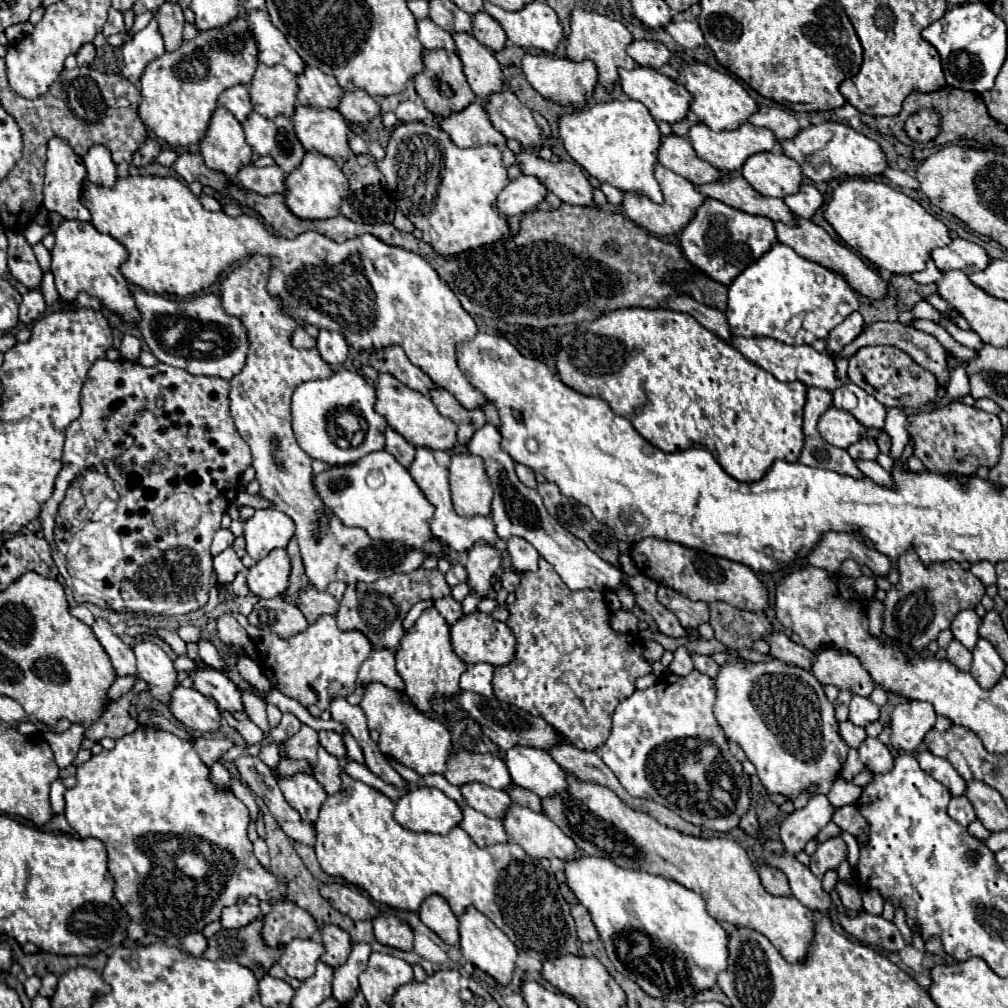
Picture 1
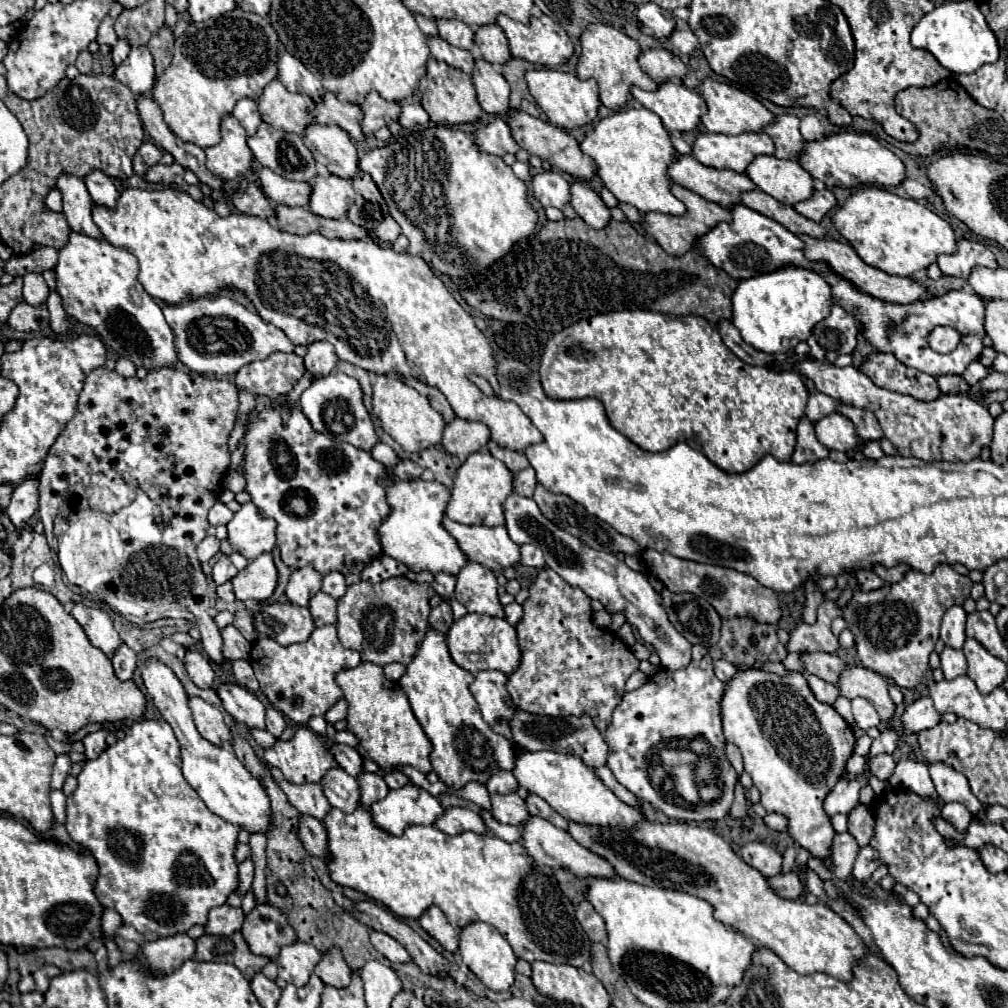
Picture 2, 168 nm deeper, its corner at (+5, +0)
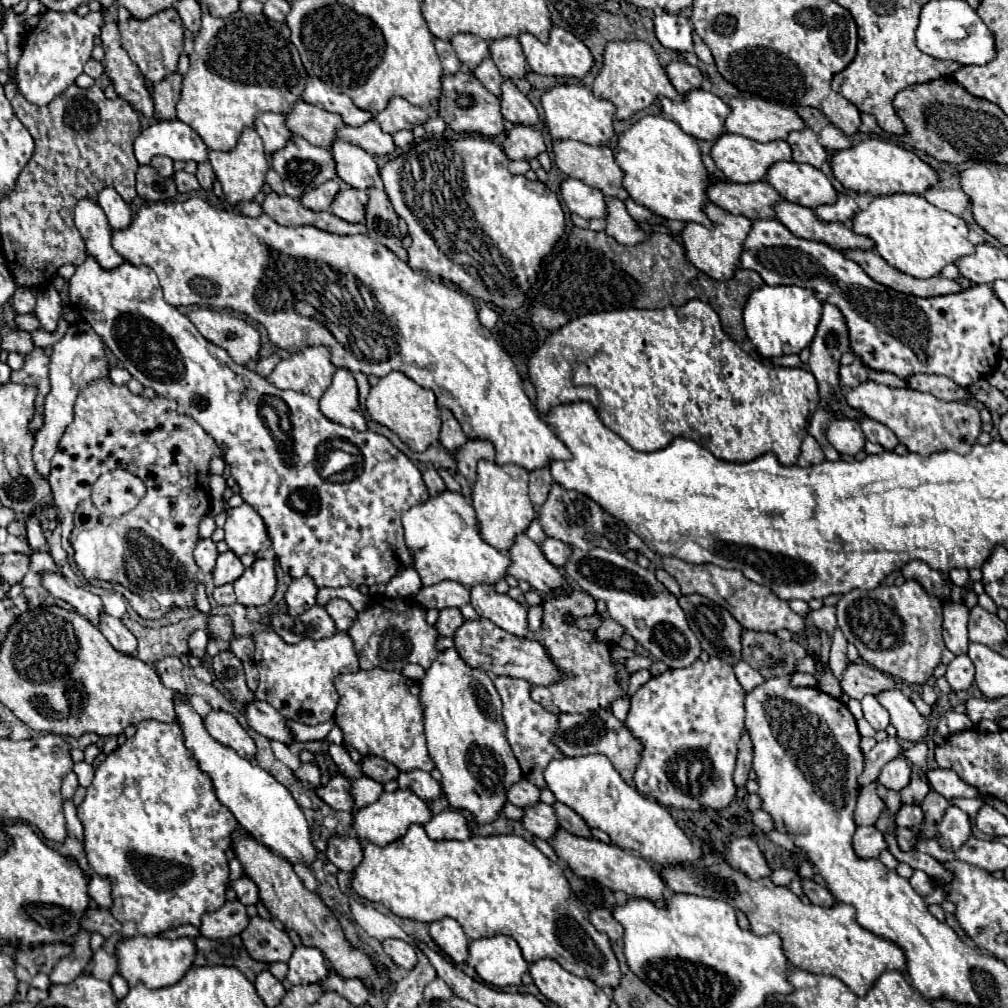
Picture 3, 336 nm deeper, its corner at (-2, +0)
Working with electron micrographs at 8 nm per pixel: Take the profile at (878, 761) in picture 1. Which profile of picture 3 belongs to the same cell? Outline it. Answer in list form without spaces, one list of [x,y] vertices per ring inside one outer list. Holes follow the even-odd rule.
[[[898,756],[898,758],[890,760],[890,762],[882,768],[882,772],[880,772],[880,776],[878,776],[878,782],[880,782],[882,786],[890,788],[890,790],[900,792],[902,788],[908,786],[910,774],[912,774],[912,770],[910,770],[906,758],[904,758],[904,756]]]

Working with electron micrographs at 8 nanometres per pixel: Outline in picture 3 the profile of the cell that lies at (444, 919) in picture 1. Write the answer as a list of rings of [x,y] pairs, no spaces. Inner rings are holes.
[[[442,918],[430,924],[430,936],[440,946],[444,954],[448,954],[456,964],[466,962],[468,958],[468,938],[462,926],[452,918]]]

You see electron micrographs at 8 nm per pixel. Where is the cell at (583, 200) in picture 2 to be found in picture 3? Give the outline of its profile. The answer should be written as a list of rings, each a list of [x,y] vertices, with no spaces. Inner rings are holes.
[[[608,198],[608,228],[606,234],[610,234],[620,244],[640,244],[646,238],[650,238],[650,232],[644,232],[640,224],[626,212],[624,202],[616,198]]]

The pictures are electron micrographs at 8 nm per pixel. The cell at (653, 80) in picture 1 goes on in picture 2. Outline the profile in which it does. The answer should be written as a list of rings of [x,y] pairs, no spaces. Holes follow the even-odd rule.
[[[671,80],[659,84],[653,92],[633,86],[631,96],[647,110],[655,112],[663,126],[671,132],[695,130],[699,116],[705,112],[705,100],[697,94],[697,90],[685,88],[683,84]]]

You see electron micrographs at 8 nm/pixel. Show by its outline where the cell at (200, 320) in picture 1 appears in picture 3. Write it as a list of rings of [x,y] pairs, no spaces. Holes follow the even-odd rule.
[[[196,308],[188,314],[188,318],[194,322],[200,334],[204,334],[204,338],[228,350],[236,362],[250,364],[254,358],[258,358],[260,334],[256,326],[212,308]]]

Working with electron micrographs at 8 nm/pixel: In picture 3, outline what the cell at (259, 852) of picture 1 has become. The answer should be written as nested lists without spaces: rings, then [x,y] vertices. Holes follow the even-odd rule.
[[[240,878],[234,882],[234,890],[238,894],[238,900],[244,904],[244,906],[250,906],[250,904],[256,904],[258,902],[258,890],[256,890],[256,884],[250,880],[250,878]]]

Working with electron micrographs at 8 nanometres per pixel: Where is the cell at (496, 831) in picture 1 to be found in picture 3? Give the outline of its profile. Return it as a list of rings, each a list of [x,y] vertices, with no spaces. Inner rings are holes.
[[[446,810],[432,816],[424,824],[424,830],[432,840],[468,840],[470,838],[468,822],[456,810]]]

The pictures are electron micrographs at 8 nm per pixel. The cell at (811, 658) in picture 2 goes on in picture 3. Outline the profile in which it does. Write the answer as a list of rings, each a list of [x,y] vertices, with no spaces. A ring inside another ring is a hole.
[[[864,662],[850,664],[848,670],[844,672],[844,678],[840,680],[840,684],[842,684],[842,690],[850,698],[858,698],[858,700],[862,700],[866,694],[876,696],[880,692],[904,686],[902,682],[896,682],[890,674],[884,674]]]

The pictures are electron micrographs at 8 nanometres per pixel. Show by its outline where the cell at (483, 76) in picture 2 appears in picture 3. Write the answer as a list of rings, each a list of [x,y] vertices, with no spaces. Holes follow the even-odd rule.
[[[504,80],[502,84],[500,102],[502,102],[502,116],[508,122],[524,124],[524,126],[538,124],[538,110],[510,80]]]

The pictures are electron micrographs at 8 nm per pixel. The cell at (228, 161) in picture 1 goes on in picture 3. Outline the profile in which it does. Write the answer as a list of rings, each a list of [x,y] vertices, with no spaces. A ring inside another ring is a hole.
[[[248,128],[242,132],[238,146],[232,152],[210,152],[208,160],[214,168],[216,178],[222,184],[226,202],[230,206],[236,206],[240,202],[250,202],[254,200],[254,196],[262,190],[264,182],[266,182],[266,172],[268,172],[268,160],[266,160],[266,152],[262,146],[262,138],[256,134],[254,128]]]

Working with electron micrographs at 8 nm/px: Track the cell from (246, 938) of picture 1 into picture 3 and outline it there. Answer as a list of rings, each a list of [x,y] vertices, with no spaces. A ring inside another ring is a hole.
[[[204,936],[194,938],[196,944],[196,966],[234,966],[238,968],[250,982],[254,982],[256,974],[266,970],[268,966],[264,962],[256,962],[248,956],[242,940],[238,936],[232,936],[228,940],[208,940]]]

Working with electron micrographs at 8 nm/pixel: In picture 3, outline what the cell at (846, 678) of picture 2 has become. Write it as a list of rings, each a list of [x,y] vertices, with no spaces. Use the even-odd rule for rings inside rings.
[[[886,690],[876,698],[890,712],[890,722],[898,730],[900,740],[920,742],[928,736],[928,720],[916,710],[906,694],[902,694],[900,690]]]

